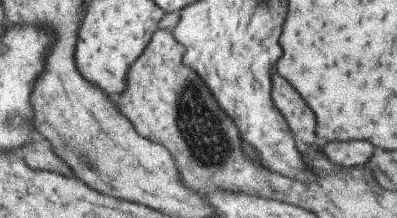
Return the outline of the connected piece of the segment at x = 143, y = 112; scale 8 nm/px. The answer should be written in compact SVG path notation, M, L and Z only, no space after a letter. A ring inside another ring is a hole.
M172 29L156 31L144 55L128 73L128 93L120 97L120 111L152 141L160 141L172 149L176 163L188 187L210 197L218 191L248 191L248 195L264 193L264 179L254 181L256 163L244 151L244 137L230 113L220 107L208 85L194 69L184 63L186 47L176 39Z

